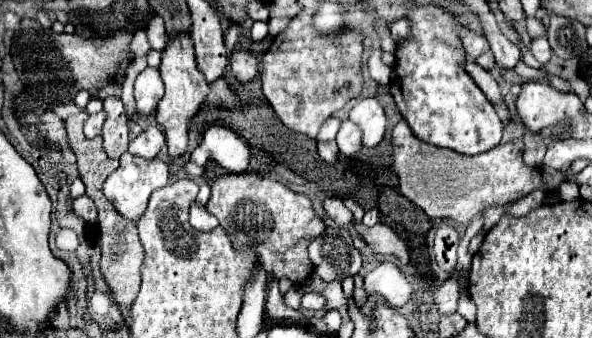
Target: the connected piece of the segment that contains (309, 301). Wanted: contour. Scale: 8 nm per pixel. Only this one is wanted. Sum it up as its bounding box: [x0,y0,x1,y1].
[302,293,324,311]

